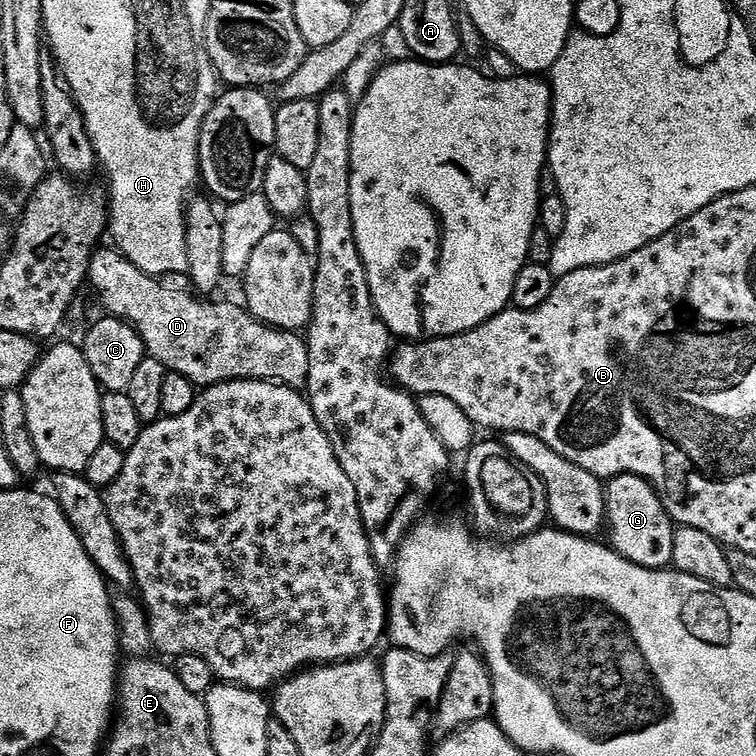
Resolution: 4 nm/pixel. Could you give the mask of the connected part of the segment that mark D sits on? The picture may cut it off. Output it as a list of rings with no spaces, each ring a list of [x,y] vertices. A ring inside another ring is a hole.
[[[97,247],[88,266],[87,283],[92,284],[100,304],[107,315],[126,321],[142,338],[145,353],[151,359],[162,362],[169,372],[182,374],[197,386],[229,384],[231,380],[271,380],[287,388],[303,389],[308,383],[310,358],[303,335],[282,332],[255,320],[247,307],[236,304],[203,304],[197,293],[187,283],[179,284],[176,278],[148,276],[134,266],[124,253],[115,247]]]

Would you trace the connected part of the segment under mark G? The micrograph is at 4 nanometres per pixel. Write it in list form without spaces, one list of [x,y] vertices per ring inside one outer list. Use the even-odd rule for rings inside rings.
[[[613,476],[606,484],[606,533],[610,546],[622,558],[643,568],[664,570],[674,554],[674,522],[660,496],[641,476]]]

